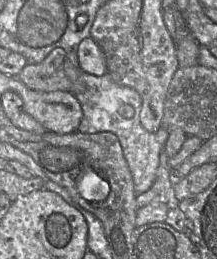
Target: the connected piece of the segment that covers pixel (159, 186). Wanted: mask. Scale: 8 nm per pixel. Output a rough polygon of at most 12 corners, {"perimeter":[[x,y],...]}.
{"perimeter":[[162,153],[152,186],[136,196],[137,208],[171,200],[173,169]]}

